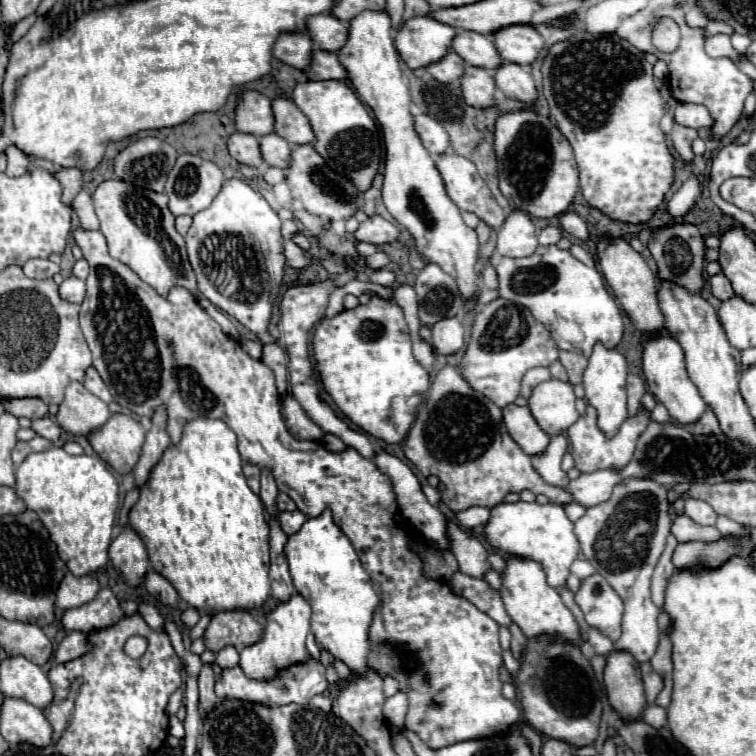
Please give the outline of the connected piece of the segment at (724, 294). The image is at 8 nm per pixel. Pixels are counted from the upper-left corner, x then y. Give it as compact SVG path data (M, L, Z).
M723 273L713 275L709 281L711 281L711 291L713 291L713 295L715 295L717 299L727 301L727 299L731 299L731 297L735 295L735 293L733 293L733 287L731 287L731 283L729 283L729 279L727 279Z

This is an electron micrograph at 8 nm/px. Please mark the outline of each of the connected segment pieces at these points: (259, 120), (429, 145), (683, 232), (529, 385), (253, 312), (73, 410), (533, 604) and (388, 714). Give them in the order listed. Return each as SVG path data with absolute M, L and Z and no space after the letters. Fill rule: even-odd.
M245 91L237 105L235 125L237 125L237 131L249 133L255 137L273 133L275 117L273 117L271 101L257 91Z
M417 115L415 117L415 129L417 129L425 149L433 157L443 155L443 153L447 153L451 149L449 135L447 135L447 131L443 129L443 125L437 119L431 119L429 115Z
M669 225L659 229L649 239L649 251L657 263L657 277L661 281L671 281L681 285L689 293L701 293L703 289L703 253L705 243L695 225Z
M535 367L535 369L529 369L529 371L525 373L525 377L523 377L521 395L523 395L523 397L529 397L531 391L533 391L533 387L539 385L539 383L543 383L543 381L547 381L547 379L551 379L551 373L549 373L547 367Z
M227 179L213 203L201 213L193 215L193 223L185 235L185 245L197 277L197 289L213 305L261 337L265 343L261 361L275 371L279 393L287 393L289 357L267 329L271 305L281 289L285 271L279 215L269 207L261 193L253 191L245 181Z
M71 383L65 389L65 401L59 405L57 423L71 435L87 437L95 429L103 427L109 417L111 411L99 397L93 397L83 383Z
M507 557L507 569L501 575L503 587L501 597L505 603L507 613L511 615L513 623L517 623L527 639L537 639L541 635L563 635L563 639L575 647L581 647L585 643L579 623L575 621L573 613L563 605L561 595L557 589L547 585L545 573L537 561L521 559L521 557Z
M403 691L391 695L383 707L385 719L395 727L405 727L405 715L407 715L407 695Z

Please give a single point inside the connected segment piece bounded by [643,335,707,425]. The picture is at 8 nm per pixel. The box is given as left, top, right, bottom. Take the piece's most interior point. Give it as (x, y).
(663, 363)

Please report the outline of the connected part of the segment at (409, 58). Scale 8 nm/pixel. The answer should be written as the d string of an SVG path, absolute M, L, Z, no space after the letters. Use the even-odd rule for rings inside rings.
M413 17L397 29L395 47L411 69L437 63L451 51L459 29L431 17Z

